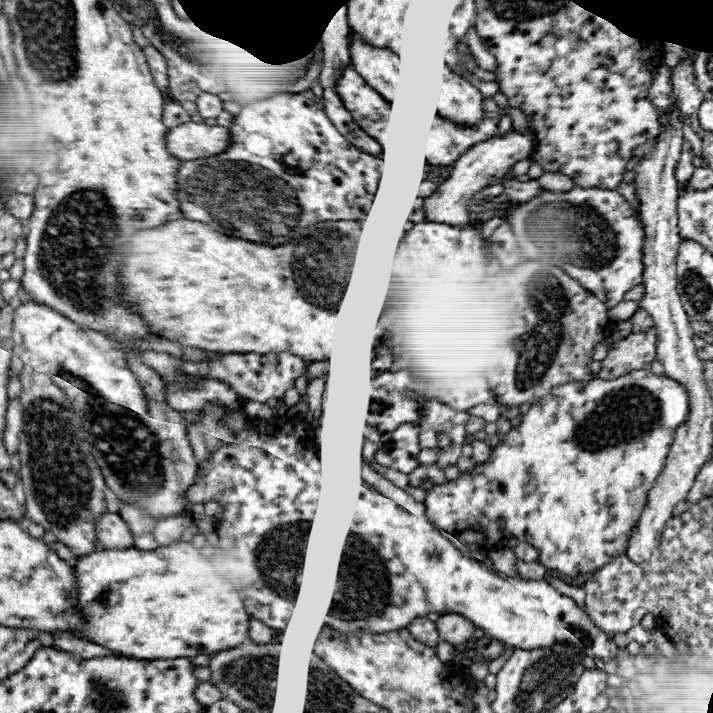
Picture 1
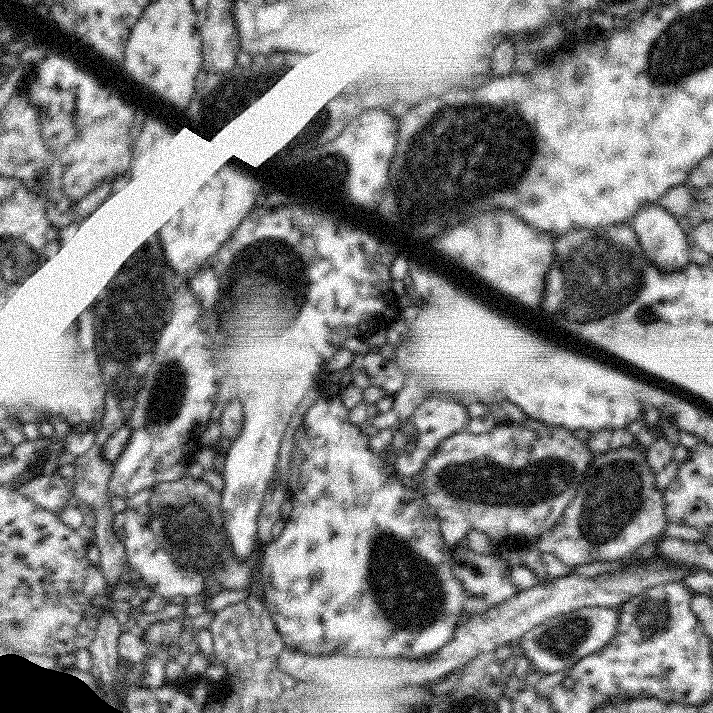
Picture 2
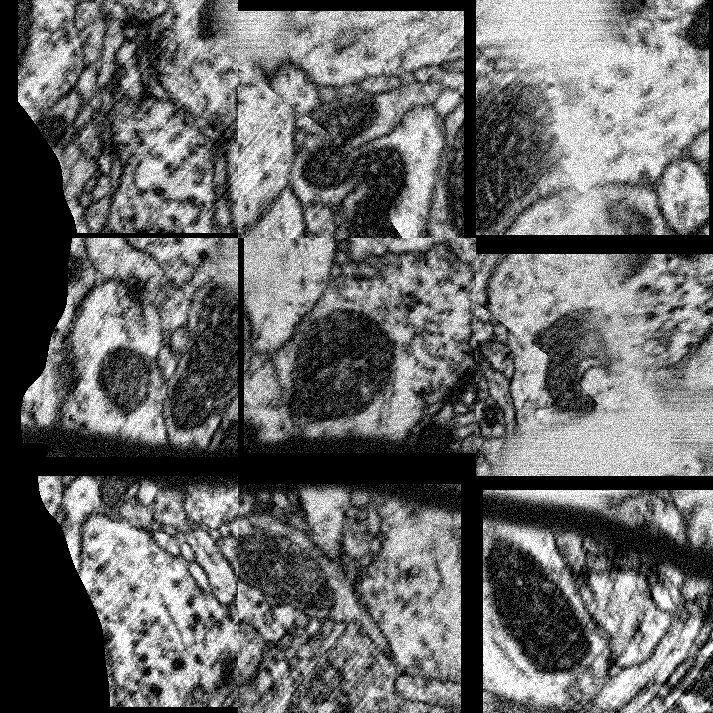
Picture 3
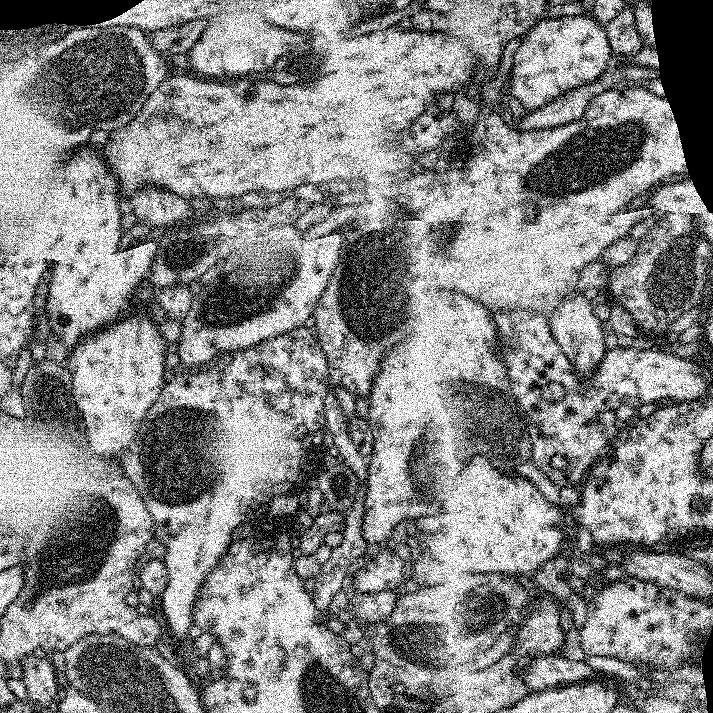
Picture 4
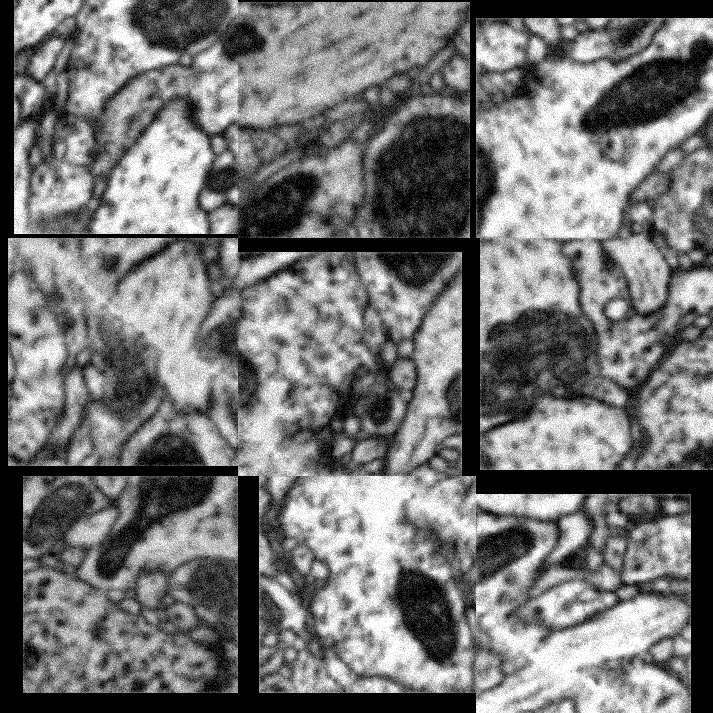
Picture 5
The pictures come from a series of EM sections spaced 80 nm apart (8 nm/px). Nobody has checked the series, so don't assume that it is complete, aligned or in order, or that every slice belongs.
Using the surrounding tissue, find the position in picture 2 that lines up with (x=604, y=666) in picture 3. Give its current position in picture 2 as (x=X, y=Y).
(x=449, y=623)

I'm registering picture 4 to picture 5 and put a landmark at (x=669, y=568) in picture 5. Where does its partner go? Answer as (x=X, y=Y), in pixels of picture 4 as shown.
(x=630, y=640)

